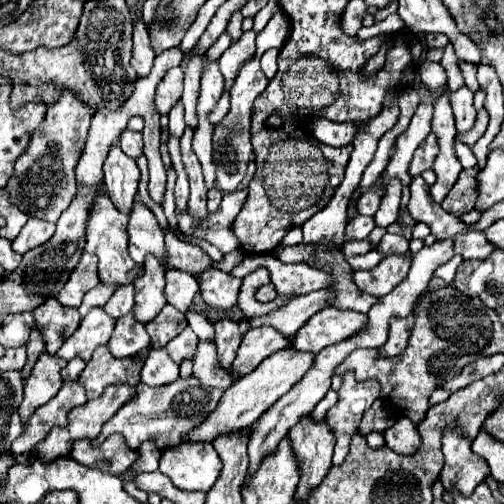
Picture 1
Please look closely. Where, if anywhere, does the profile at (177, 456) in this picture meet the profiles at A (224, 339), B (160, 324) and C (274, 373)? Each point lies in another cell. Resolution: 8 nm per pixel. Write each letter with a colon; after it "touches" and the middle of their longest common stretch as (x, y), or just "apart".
A: apart
B: apart
C: touches (197, 442)

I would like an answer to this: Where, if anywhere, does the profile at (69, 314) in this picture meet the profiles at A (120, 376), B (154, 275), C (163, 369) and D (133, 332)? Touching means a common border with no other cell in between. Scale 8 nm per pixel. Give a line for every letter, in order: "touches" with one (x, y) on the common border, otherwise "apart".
A: apart
B: apart
C: apart
D: apart

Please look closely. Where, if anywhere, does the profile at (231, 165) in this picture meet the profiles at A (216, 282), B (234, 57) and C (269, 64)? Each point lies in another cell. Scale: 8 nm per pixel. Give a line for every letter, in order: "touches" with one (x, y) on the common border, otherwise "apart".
A: apart
B: touches (239, 72)
C: touches (263, 70)

